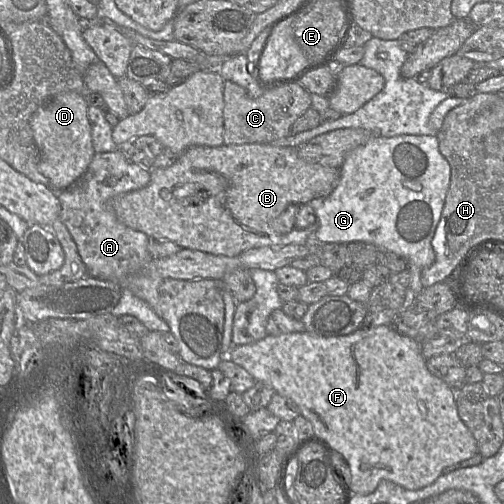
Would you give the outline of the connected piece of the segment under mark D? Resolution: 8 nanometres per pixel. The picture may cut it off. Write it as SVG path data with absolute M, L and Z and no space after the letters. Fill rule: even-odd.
M62 92L39 107L31 117L30 126L40 154L38 170L49 180L49 187L56 193L81 177L94 157L88 106L84 95Z

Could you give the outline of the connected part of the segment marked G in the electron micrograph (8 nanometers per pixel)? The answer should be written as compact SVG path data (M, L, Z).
M399 135L399 136L394 136L394 137L384 137L384 136L374 136L372 137L367 143L365 143L364 145L358 146L355 149L353 149L352 151L350 151L345 159L344 162L342 164L342 166L340 167L340 180L337 184L337 186L335 187L335 189L325 198L325 200L323 200L323 204L318 206L316 204L313 204L313 202L307 206L307 207L297 207L298 209L311 209L311 213L312 215L314 215L315 220L319 219L319 226L317 228L317 230L314 233L314 239L312 241L316 241L317 243L351 243L351 242L365 242L365 243L370 243L375 245L376 247L380 248L381 250L384 251L388 251L388 252L392 252L395 253L399 256L401 256L402 258L404 258L407 261L407 269L411 275L411 282L410 282L410 289L415 292L415 294L419 294L422 290L423 290L423 285L421 283L421 273L424 269L428 268L429 266L431 266L434 261L435 261L435 252L433 250L433 247L431 245L431 241L433 239L433 236L435 234L435 230L436 227L439 223L439 220L441 218L441 214L442 214L442 210L445 204L445 198L449 189L449 185L450 185L450 179L451 179L451 167L449 162L445 159L445 157L441 154L440 150L439 150L439 142L438 139L436 137L436 135Z

